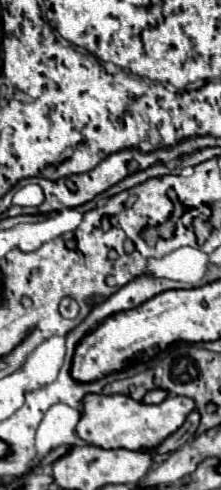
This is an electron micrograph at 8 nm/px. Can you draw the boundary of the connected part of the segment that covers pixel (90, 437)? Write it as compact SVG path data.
M86 395L76 433L88 445L102 449L150 449L178 431L192 411L196 405L190 397L166 397L158 405L144 405L126 395Z

